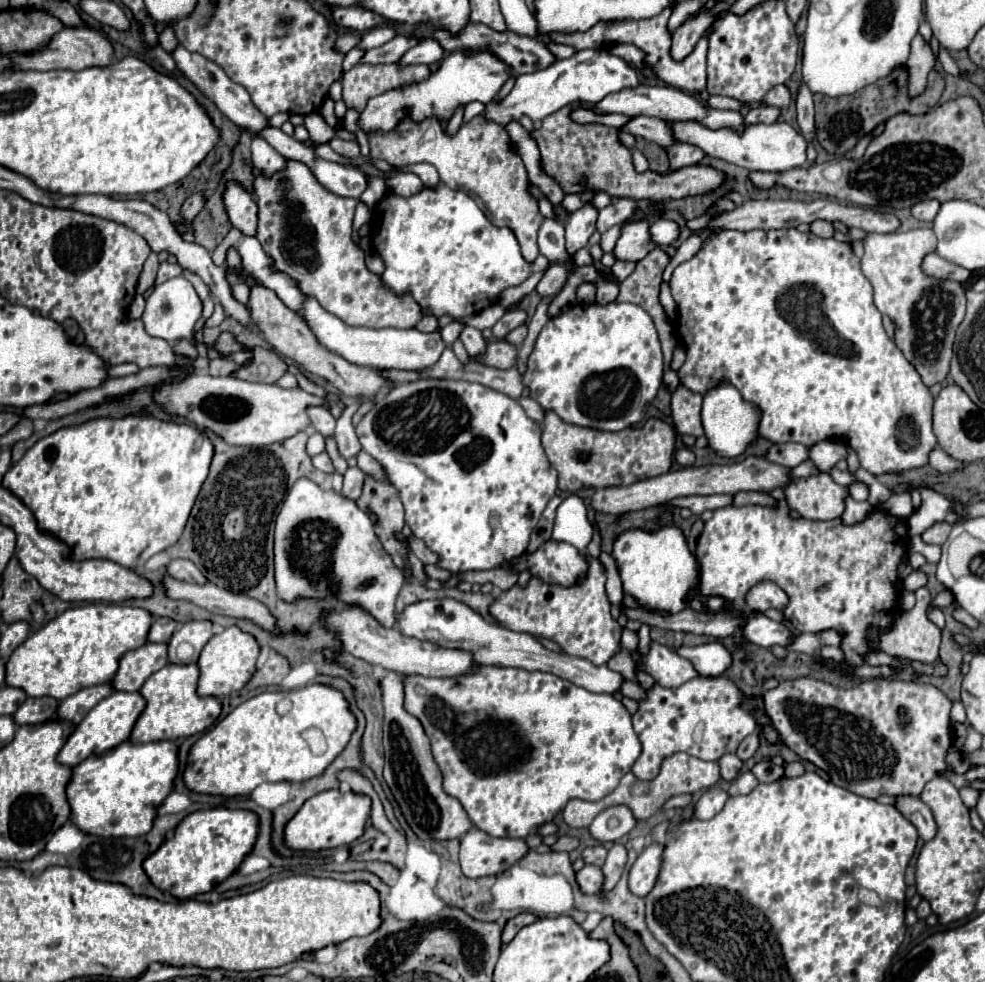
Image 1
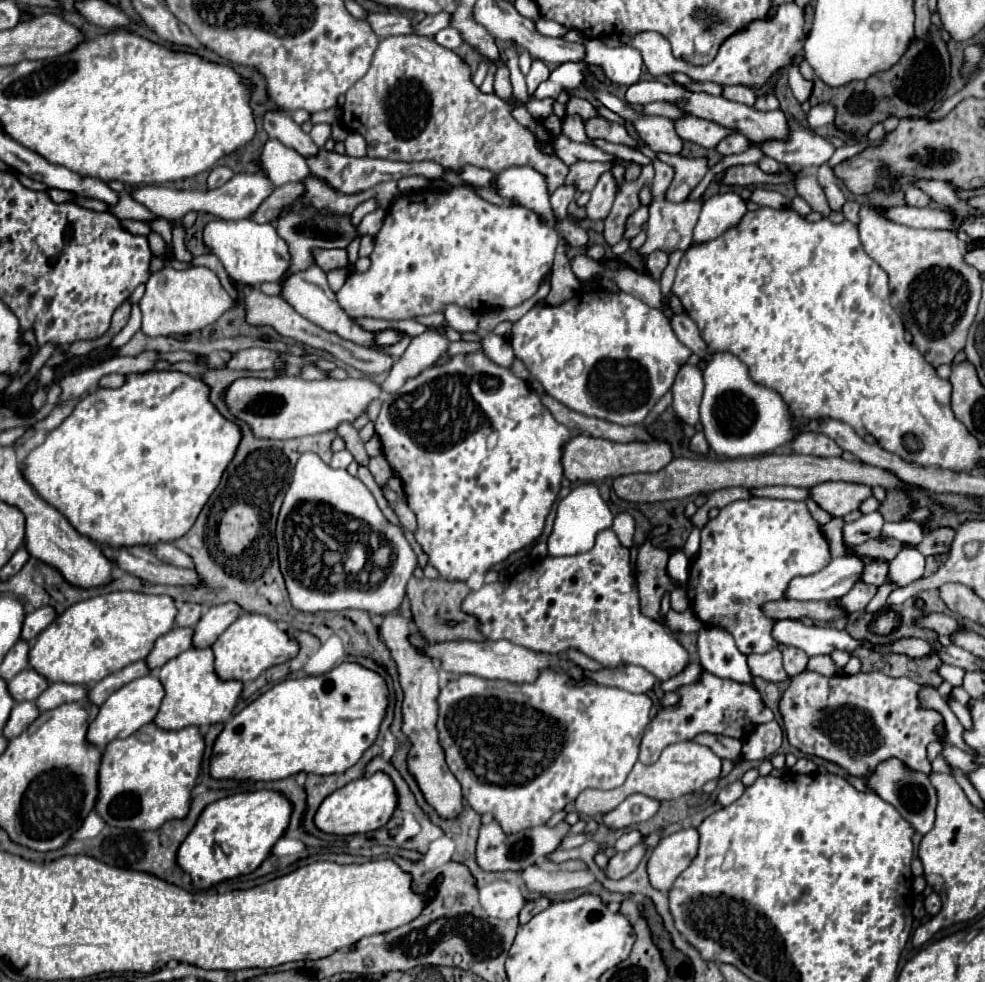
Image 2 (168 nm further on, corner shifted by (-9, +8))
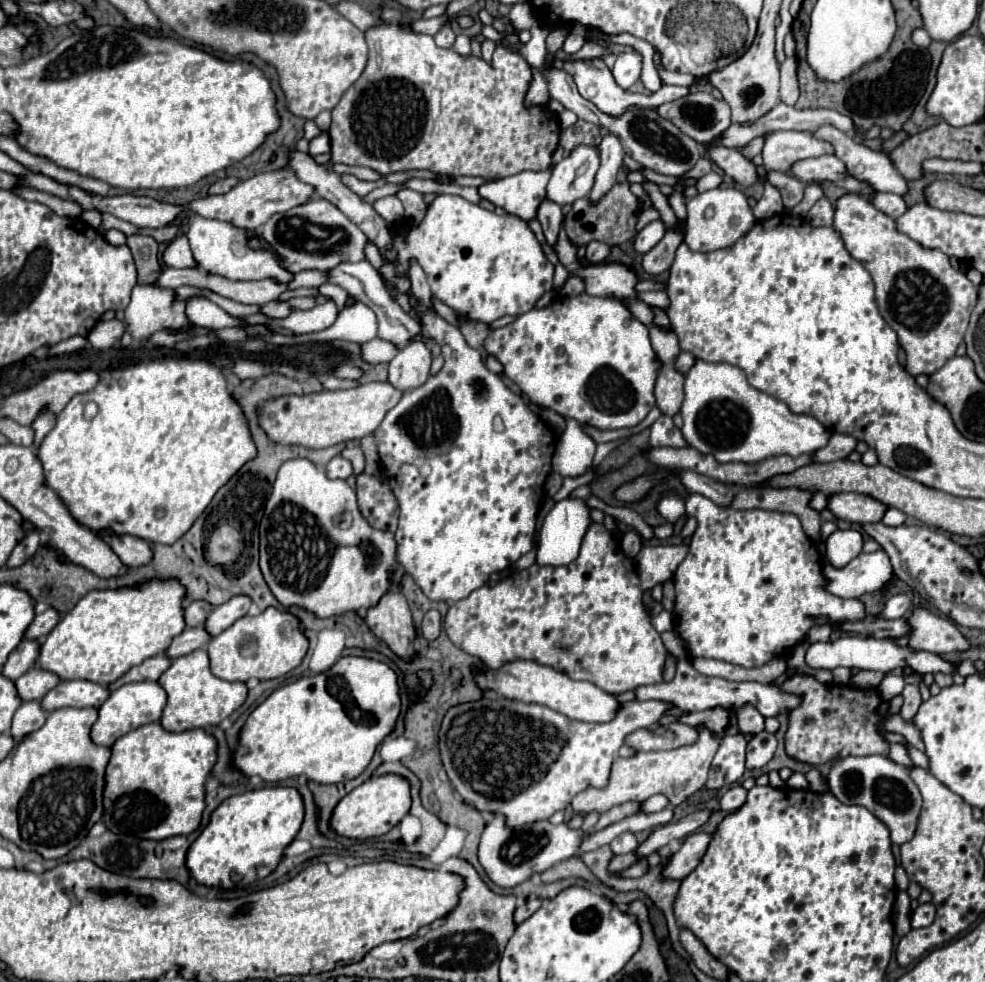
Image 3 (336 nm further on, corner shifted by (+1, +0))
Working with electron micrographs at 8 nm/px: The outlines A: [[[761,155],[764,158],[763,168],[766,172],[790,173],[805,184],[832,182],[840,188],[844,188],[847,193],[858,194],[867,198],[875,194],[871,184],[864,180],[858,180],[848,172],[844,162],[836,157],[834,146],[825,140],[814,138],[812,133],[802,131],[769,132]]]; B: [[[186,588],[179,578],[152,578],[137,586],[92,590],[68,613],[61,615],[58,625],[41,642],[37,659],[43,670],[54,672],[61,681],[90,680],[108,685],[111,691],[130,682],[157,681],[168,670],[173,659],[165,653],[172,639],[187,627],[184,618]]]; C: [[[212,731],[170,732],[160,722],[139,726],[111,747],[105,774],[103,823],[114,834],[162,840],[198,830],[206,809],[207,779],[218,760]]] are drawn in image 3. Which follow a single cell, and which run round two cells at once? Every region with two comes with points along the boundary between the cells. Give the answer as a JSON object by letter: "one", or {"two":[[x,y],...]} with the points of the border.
{"A":{"two":[[834,155],[825,153],[816,157],[800,159],[790,169],[790,172]]},"B":{"two":[[165,653],[148,657],[108,685]]},"C":"one"}

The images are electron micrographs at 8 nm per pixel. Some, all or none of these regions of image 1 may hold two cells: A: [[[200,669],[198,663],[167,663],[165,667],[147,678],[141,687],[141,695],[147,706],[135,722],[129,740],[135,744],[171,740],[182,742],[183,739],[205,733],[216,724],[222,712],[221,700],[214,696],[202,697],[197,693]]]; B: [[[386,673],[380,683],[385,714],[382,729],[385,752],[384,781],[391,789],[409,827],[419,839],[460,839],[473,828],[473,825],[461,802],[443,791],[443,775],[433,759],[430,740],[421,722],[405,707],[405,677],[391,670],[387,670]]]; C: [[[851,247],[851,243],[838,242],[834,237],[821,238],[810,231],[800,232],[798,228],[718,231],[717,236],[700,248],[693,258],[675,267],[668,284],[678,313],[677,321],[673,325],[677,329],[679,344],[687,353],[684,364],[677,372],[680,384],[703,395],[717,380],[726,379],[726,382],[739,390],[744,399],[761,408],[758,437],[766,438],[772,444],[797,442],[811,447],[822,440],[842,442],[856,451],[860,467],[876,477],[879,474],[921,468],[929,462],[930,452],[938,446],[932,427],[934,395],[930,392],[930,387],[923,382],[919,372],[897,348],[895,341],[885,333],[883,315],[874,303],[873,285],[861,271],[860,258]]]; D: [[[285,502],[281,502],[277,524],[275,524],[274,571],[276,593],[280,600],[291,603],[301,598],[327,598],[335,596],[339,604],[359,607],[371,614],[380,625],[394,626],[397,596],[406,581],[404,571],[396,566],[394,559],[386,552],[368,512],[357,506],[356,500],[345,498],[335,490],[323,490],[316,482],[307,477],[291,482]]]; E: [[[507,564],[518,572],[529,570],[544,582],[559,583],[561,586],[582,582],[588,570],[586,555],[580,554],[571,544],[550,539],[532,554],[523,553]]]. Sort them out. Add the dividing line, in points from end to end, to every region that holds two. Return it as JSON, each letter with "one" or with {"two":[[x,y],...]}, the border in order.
{"A":"one","B":"one","C":"one","D":"one","E":"one"}

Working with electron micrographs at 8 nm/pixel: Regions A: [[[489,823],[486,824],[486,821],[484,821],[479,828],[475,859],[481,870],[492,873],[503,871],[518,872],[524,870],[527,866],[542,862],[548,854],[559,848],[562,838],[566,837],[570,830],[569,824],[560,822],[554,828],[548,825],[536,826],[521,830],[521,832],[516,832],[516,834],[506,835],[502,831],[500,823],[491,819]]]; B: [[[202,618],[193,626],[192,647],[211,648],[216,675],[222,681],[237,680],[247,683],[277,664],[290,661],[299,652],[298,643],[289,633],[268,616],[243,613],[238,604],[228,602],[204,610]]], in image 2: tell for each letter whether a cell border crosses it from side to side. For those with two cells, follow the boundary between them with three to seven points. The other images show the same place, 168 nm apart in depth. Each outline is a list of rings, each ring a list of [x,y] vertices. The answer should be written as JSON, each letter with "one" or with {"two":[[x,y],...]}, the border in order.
{"A":"one","B":{"two":[[242,612],[213,642],[211,647]]}}

